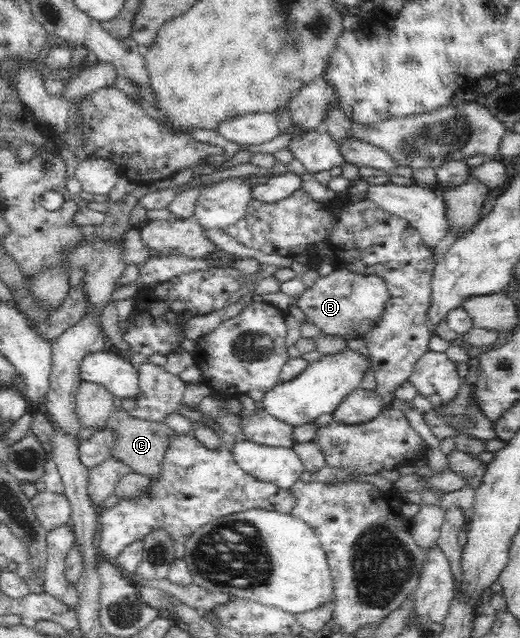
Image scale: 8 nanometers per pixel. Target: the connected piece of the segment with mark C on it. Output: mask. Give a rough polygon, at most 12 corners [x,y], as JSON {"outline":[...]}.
{"outline":[[113,407],[96,430],[130,471],[158,474],[173,430]]}

